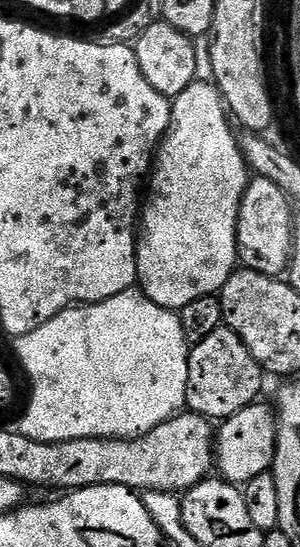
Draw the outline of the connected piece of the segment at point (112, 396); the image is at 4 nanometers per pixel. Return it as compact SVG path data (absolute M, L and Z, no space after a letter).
M130 290L123 294L115 294L115 298L107 298L98 304L82 304L68 308L61 312L51 322L43 322L31 334L23 334L16 337L17 356L33 383L33 393L29 396L29 409L25 412L19 424L19 430L27 438L35 442L63 442L64 440L82 440L83 438L99 438L100 440L133 440L136 436L145 436L155 426L167 422L172 416L178 415L186 407L187 398L187 366L189 365L189 349L191 347L188 338L183 334L180 315L174 309L164 308L151 298L147 298L140 290Z

